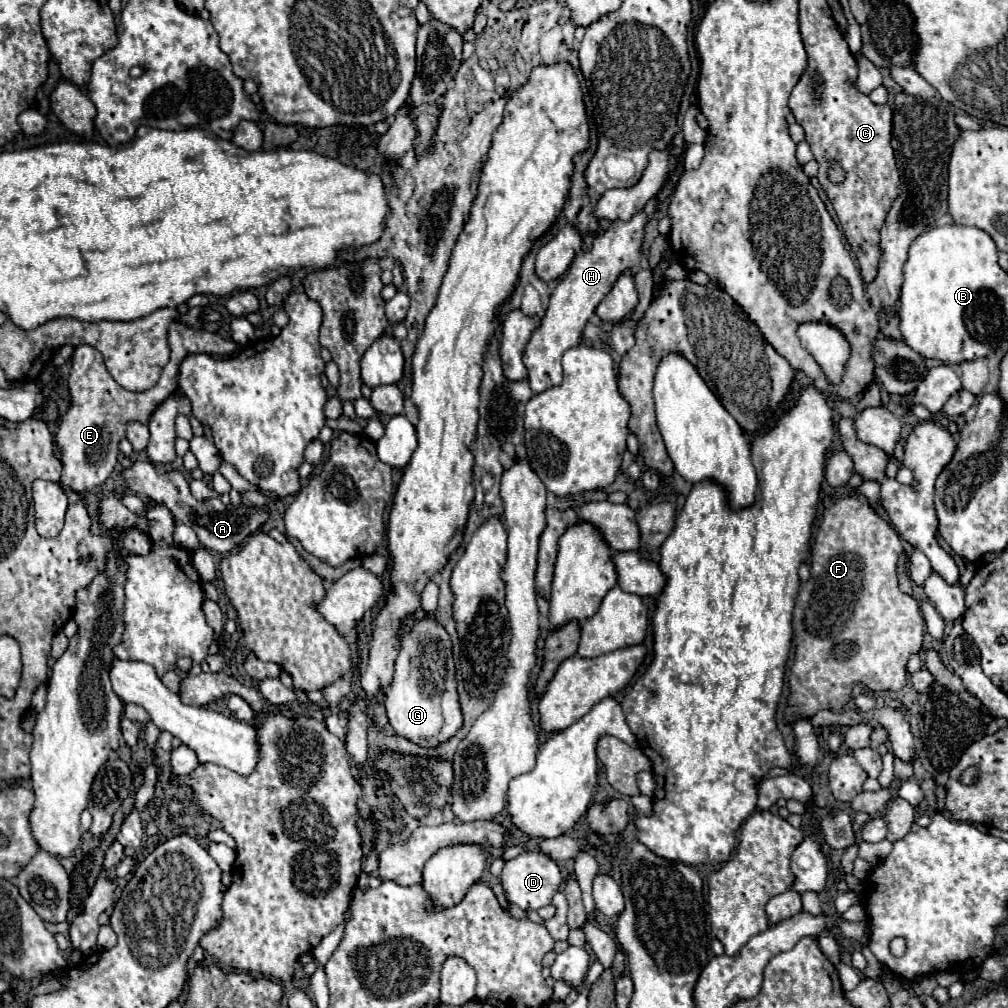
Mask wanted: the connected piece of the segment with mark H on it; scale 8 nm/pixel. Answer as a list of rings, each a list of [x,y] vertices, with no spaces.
[[[639,210],[629,220],[615,220],[611,226],[597,234],[593,240],[593,246],[589,250],[581,250],[563,278],[559,280],[557,288],[553,290],[549,298],[549,306],[545,310],[545,316],[541,318],[541,326],[531,334],[531,340],[523,354],[523,364],[529,370],[529,384],[535,394],[545,392],[561,382],[563,370],[561,370],[561,356],[567,348],[573,348],[581,342],[581,334],[589,318],[595,314],[597,304],[603,300],[603,296],[613,288],[615,280],[641,260],[643,240],[645,240],[645,224],[647,214]]]

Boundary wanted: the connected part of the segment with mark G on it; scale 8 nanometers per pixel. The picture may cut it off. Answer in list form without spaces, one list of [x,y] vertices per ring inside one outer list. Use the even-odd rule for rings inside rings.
[[[421,618],[399,638],[393,680],[383,688],[385,710],[393,730],[415,744],[437,746],[449,740],[463,724],[457,694],[457,668],[453,662],[451,636],[435,618]]]

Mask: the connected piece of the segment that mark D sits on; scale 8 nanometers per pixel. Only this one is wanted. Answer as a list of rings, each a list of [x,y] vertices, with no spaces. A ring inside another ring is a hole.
[[[527,850],[521,856],[507,860],[503,868],[503,876],[501,876],[501,884],[503,884],[507,900],[517,904],[523,910],[539,910],[551,904],[551,898],[561,888],[561,882],[563,882],[563,876],[557,864],[539,850]]]

